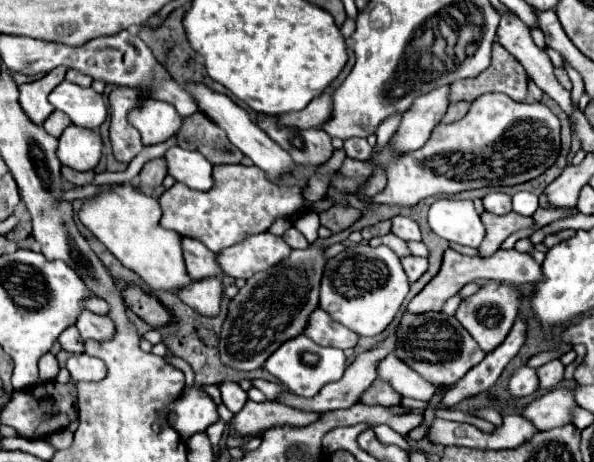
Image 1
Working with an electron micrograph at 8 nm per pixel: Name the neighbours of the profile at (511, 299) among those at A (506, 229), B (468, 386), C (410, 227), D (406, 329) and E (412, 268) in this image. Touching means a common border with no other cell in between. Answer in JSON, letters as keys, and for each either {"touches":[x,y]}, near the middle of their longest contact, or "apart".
{"A":"apart","B":{"touches":[504,338]},"C":"apart","D":{"touches":[470,334]},"E":"apart"}

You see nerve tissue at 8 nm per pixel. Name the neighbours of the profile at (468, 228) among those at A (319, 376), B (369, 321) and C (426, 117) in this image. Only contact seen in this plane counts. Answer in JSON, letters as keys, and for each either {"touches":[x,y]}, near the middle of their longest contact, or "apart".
{"A":"apart","B":"apart","C":"apart"}

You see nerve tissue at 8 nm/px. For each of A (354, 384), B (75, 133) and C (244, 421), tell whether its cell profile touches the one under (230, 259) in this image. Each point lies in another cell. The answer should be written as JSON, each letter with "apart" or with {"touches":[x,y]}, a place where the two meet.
{"A":"apart","B":"apart","C":"apart"}

